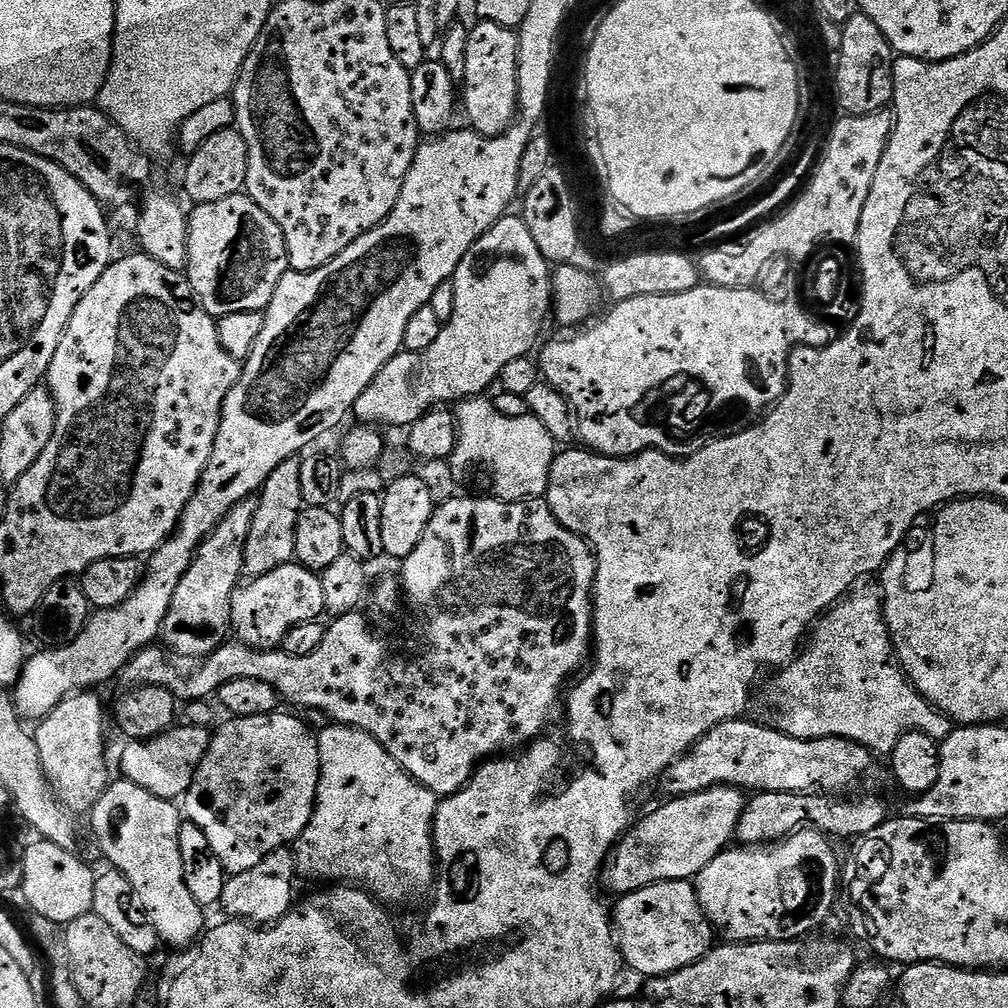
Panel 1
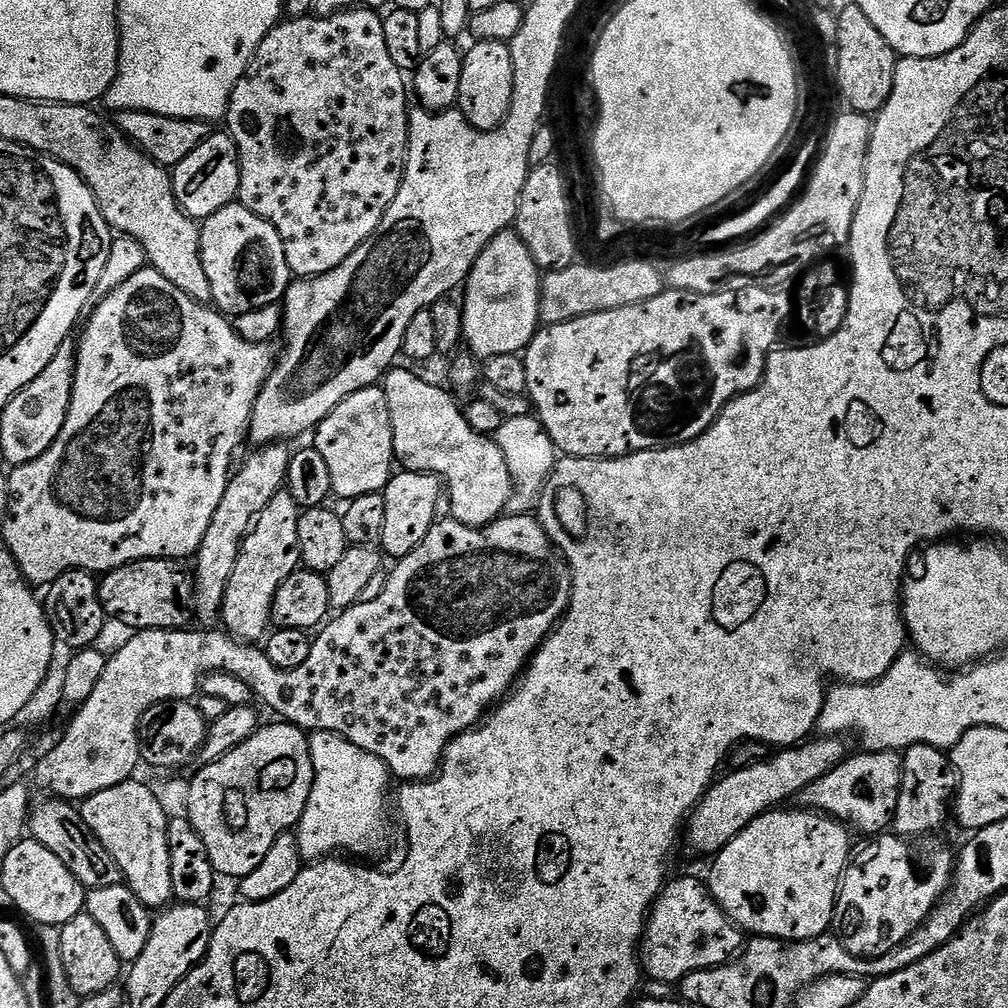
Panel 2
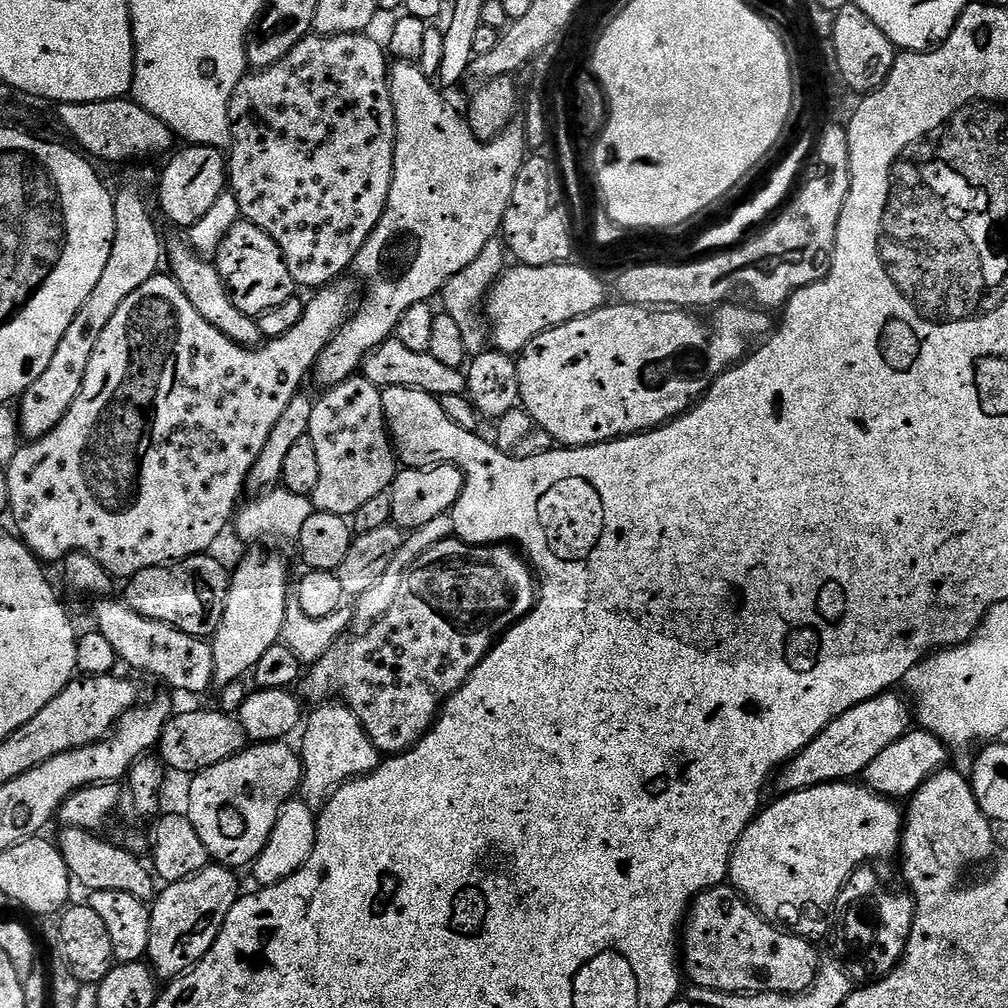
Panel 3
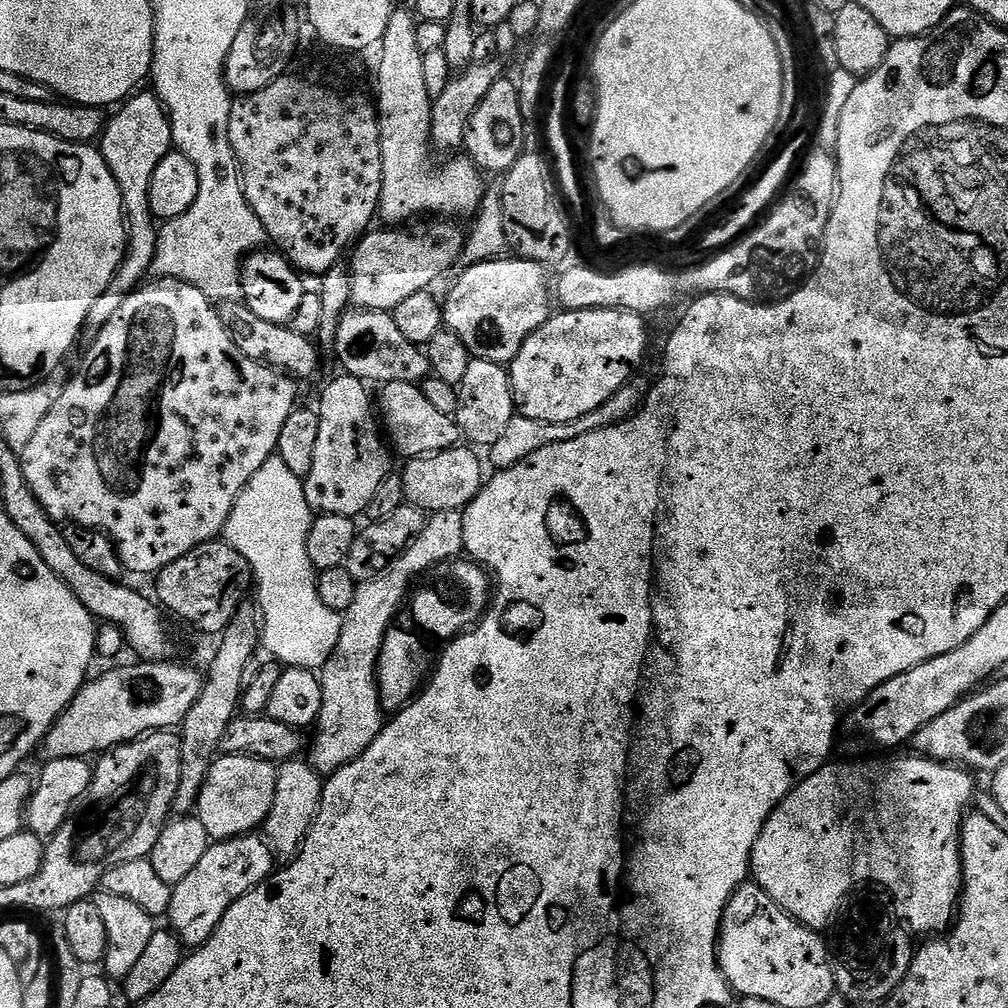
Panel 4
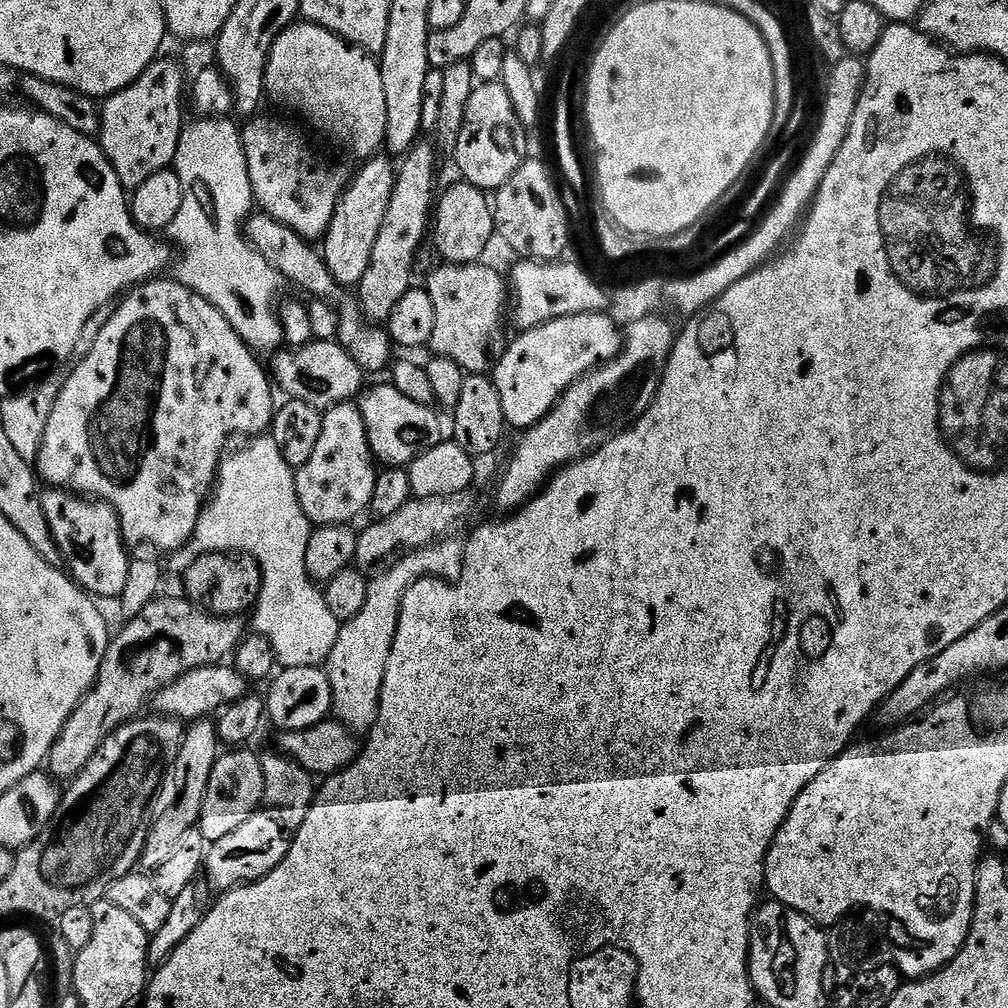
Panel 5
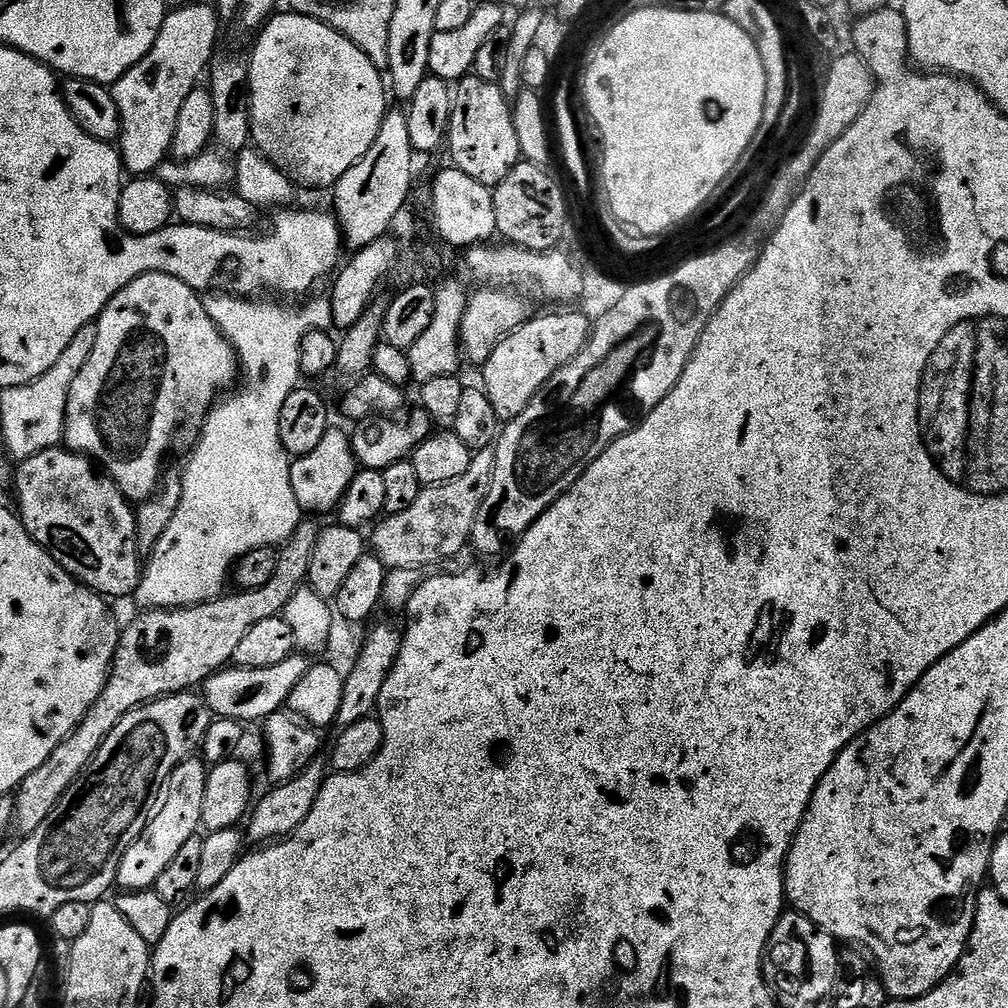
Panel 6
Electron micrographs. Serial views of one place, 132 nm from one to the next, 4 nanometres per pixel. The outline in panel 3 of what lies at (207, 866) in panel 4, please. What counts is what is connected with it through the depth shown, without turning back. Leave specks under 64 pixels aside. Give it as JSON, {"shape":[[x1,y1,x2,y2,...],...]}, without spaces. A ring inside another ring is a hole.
{"shape":[[212,862,198,874,159,889,150,904,150,946,146,960,161,981,171,982,184,975,214,946,226,914,230,914,242,895,236,876,233,869]]}

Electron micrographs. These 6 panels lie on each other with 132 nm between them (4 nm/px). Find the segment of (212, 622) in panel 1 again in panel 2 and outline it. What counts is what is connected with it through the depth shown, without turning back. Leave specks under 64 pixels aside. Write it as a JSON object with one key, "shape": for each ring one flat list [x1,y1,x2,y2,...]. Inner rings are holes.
{"shape":[[273,442,257,447,256,453,233,471,226,494,222,494,222,502,218,510,214,510,214,519,206,530,206,538,202,538,202,546,194,557,194,579,196,581,196,602,194,616,200,620,220,620,222,602,226,594,226,586,230,582,230,574,234,574,234,562,238,562,238,554,242,542,248,536,256,522,256,516,278,494,286,484,290,470,290,458,293,449,284,442]]}

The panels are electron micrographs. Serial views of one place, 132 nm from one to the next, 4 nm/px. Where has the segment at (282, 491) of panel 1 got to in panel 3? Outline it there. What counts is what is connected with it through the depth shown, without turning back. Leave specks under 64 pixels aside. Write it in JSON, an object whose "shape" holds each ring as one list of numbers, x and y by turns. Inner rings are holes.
{"shape":[[248,552,240,560,240,565,230,572,226,606,218,630,210,637,214,654,213,685,217,689,225,688,230,682,244,680,255,669,258,658,270,650,270,646,281,643,284,622,288,617,288,564,276,552]]}

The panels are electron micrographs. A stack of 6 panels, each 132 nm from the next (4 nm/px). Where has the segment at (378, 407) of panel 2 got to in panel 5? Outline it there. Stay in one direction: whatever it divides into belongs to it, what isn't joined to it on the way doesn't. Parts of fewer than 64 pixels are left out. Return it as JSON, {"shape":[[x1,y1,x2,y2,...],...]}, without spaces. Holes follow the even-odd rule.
{"shape":[[359,403,335,404,323,418,322,435,310,462,295,469,298,502,313,525,352,524,355,516,371,509,378,464,370,450]]}

